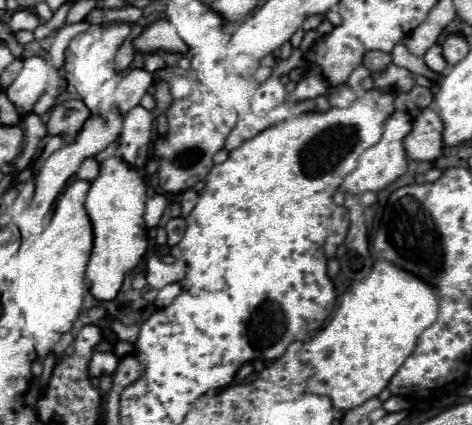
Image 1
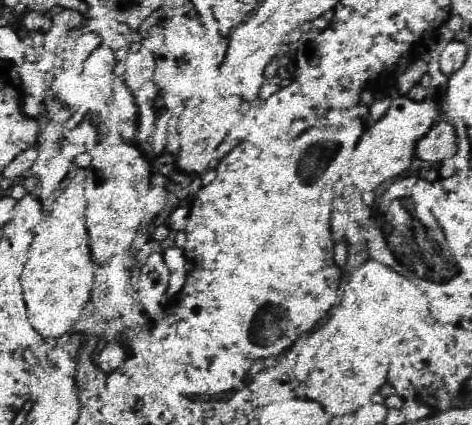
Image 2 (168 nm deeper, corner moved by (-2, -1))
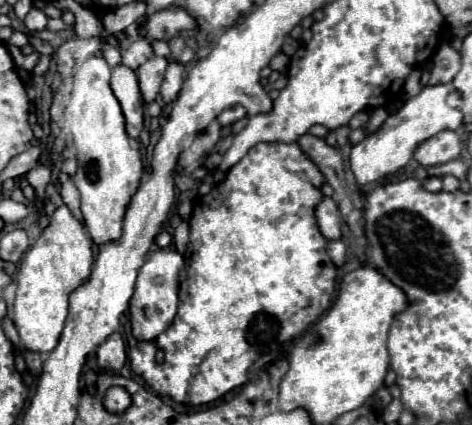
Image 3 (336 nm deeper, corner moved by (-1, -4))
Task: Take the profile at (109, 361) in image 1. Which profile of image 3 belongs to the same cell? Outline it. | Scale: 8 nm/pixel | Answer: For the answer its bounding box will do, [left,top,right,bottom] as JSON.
[98,332,126,372]

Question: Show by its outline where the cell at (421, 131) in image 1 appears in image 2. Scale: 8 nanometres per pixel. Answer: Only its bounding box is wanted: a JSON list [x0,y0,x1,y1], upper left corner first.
[415,121,455,163]

